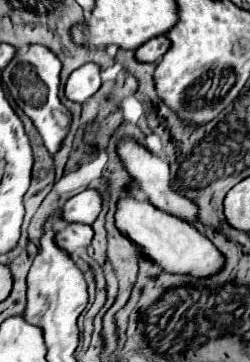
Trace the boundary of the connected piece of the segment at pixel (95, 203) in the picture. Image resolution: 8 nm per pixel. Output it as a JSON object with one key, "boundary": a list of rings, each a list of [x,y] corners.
{"boundary":[[[83,190],[69,198],[63,206],[63,220],[93,224],[103,208],[103,196],[99,190]]]}

